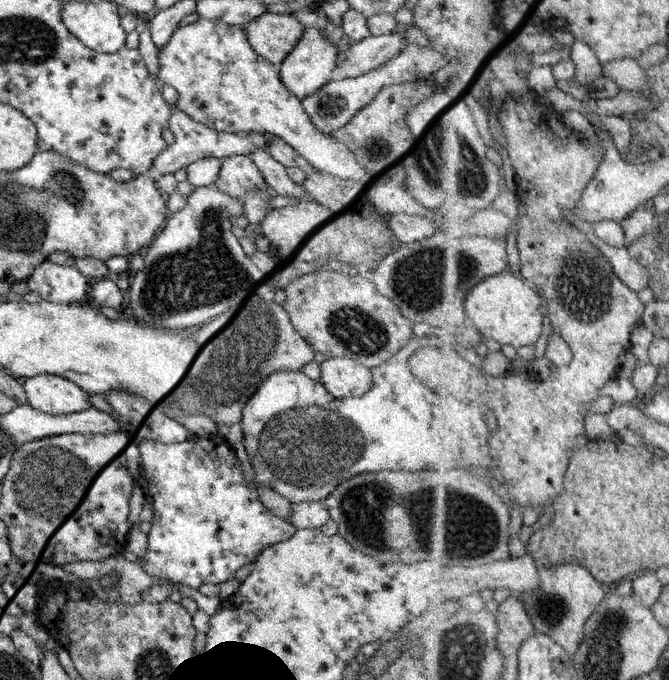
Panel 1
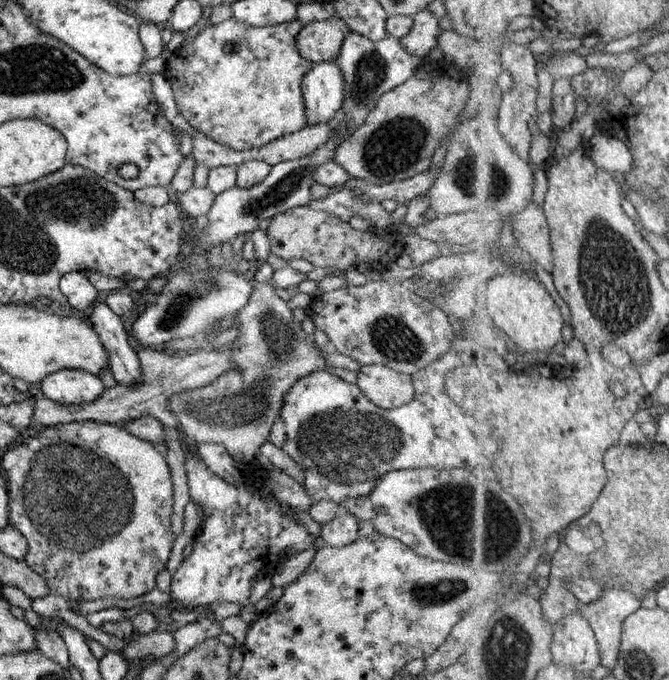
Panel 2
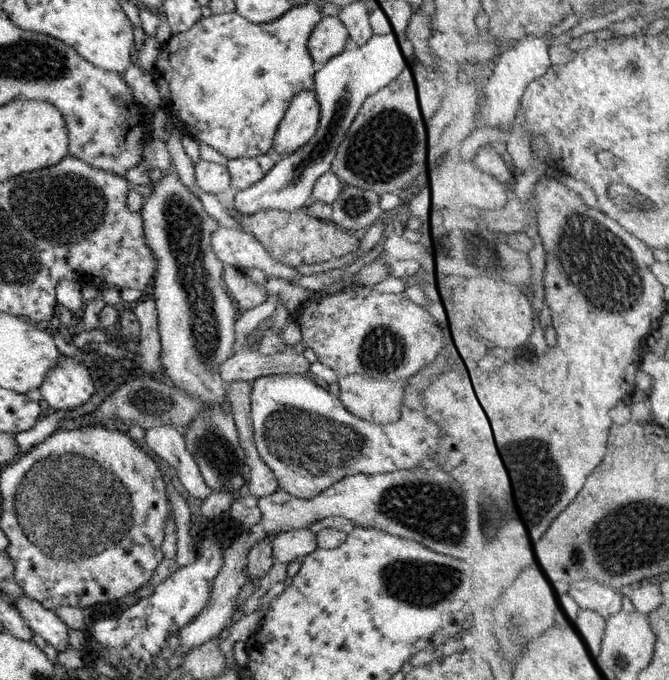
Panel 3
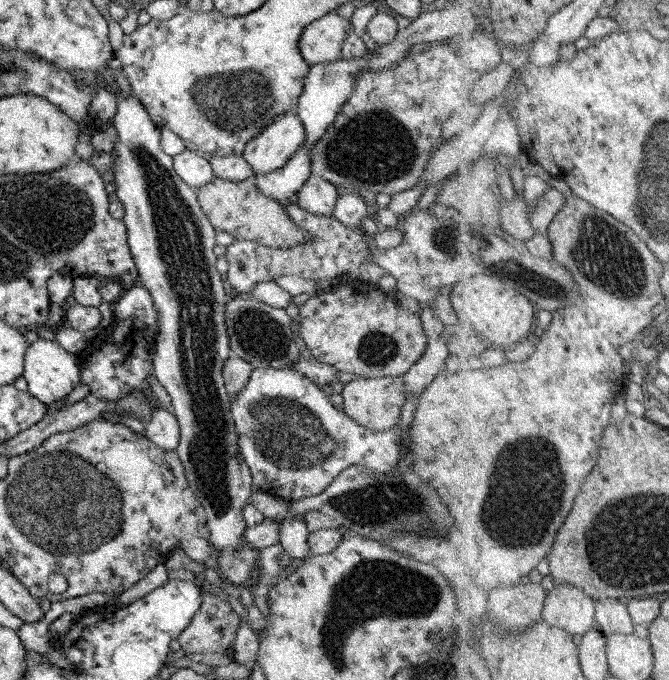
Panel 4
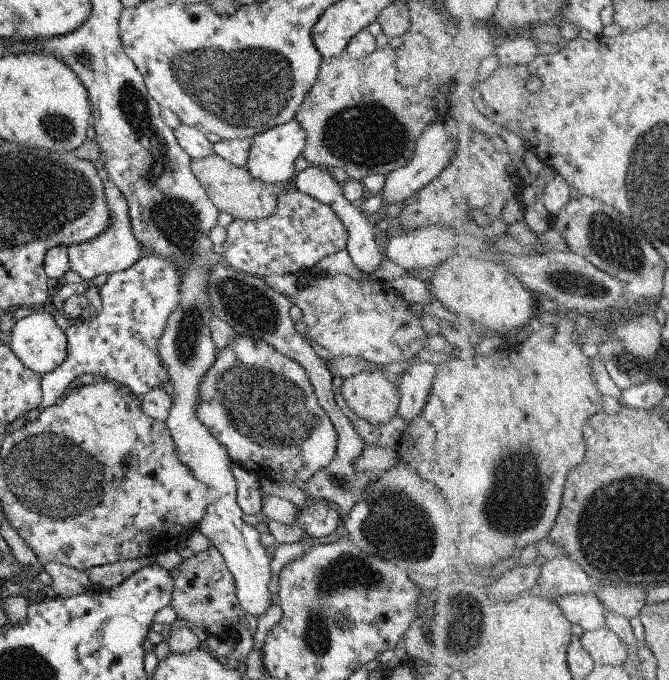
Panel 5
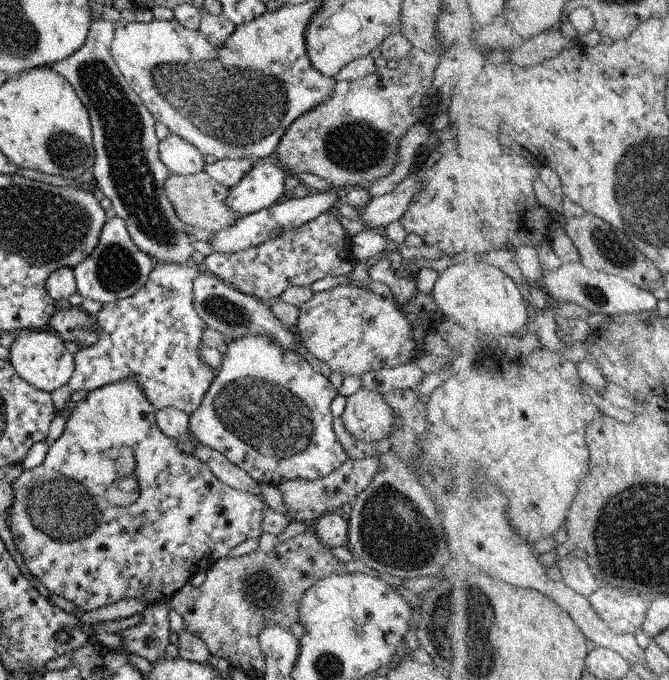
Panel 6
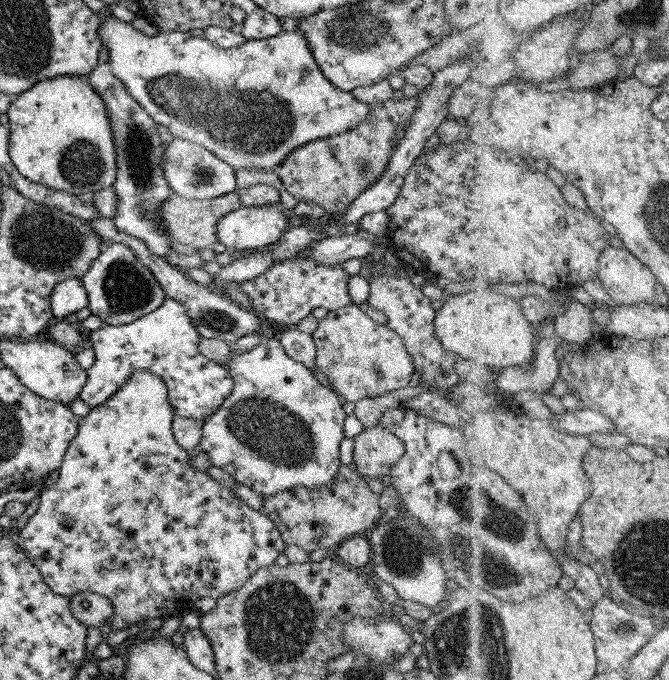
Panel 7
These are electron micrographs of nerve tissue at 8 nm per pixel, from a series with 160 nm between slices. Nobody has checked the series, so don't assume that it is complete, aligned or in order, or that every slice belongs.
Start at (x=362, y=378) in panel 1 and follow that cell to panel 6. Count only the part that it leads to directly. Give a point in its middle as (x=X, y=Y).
(x=365, y=415)

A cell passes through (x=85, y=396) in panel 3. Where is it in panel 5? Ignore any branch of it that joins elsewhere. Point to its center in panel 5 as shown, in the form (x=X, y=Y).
(x=37, y=341)

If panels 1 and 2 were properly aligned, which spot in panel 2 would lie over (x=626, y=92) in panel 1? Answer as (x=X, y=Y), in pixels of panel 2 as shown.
(x=653, y=91)

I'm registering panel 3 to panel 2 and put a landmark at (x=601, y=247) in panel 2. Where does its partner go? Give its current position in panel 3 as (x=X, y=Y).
(x=579, y=244)

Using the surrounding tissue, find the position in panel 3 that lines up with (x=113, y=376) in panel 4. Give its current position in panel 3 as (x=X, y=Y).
(x=121, y=378)

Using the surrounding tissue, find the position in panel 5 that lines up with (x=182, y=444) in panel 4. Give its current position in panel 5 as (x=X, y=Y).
(x=171, y=421)

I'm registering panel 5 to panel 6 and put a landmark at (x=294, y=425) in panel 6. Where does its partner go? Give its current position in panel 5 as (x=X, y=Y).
(x=280, y=411)

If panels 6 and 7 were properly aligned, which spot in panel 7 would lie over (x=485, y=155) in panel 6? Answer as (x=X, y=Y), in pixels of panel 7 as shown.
(x=503, y=180)

